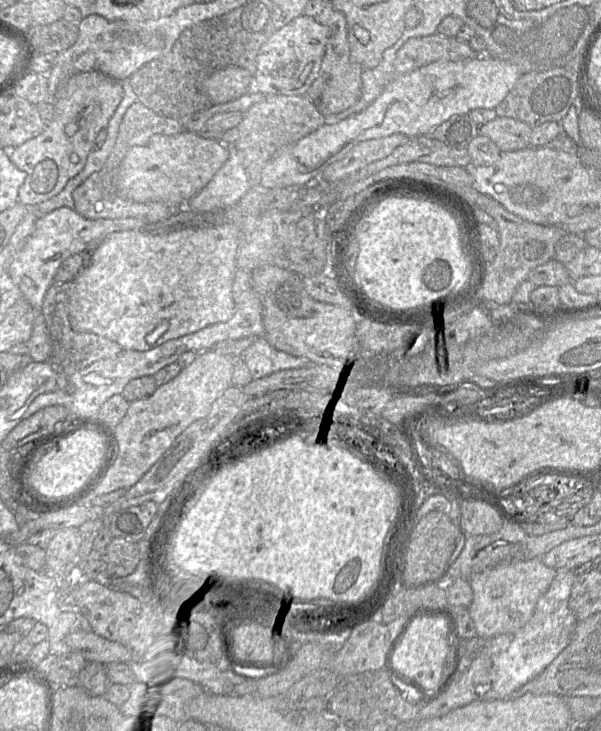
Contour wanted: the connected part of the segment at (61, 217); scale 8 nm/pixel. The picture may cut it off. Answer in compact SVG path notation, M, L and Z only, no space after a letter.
M68 207L57 208L37 219L33 233L15 254L9 266L11 279L34 310L32 334L28 340L29 355L32 361L48 361L51 355L51 338L42 313L42 304L45 294L52 285L54 276L62 262L69 256L84 250L93 252L102 240L113 232L139 229L147 224L152 223L134 217L87 219L73 208Z

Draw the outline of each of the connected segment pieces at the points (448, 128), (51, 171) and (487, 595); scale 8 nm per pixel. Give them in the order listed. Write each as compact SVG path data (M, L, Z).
M453 115L431 133L426 134L456 149L466 148L479 134L479 126L468 115Z
M79 72L67 79L52 99L54 116L49 123L46 123L44 130L38 136L10 150L12 163L27 175L19 188L18 202L28 207L35 207L59 194L67 182L84 168L96 135L101 129L106 129L122 98L123 88L120 81L101 72Z
M541 558L501 564L472 575L469 584L473 599L468 610L477 636L491 639L520 630L532 617L539 598L548 590L555 576L556 569L546 566Z

